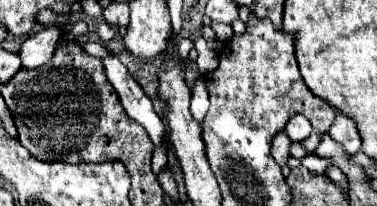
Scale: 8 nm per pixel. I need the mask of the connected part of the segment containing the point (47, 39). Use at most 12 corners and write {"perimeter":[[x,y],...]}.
{"perimeter":[[47,26],[19,50],[23,68],[49,62],[61,32]]}

